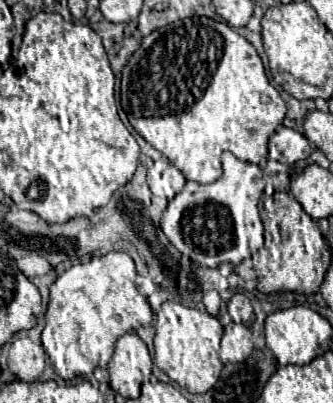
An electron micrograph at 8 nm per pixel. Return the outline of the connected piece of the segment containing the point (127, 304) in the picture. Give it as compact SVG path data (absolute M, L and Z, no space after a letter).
M109 252L85 264L71 266L53 282L45 314L47 322L41 334L45 354L47 352L45 368L49 360L53 364L54 379L49 380L56 380L56 375L71 380L91 374L97 366L105 368L119 336L153 322L153 310L147 298L137 292L135 278L137 272L129 254Z

